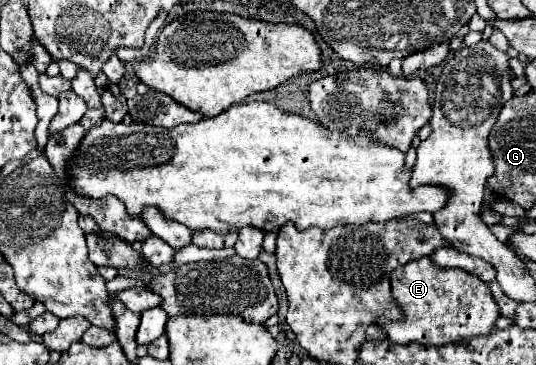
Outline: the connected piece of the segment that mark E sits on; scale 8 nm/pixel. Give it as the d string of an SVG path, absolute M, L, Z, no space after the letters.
M429 257L397 267L391 273L391 293L401 309L401 319L383 323L383 329L393 343L415 341L437 347L467 341L475 335L487 335L499 315L487 283L455 267L437 267Z

